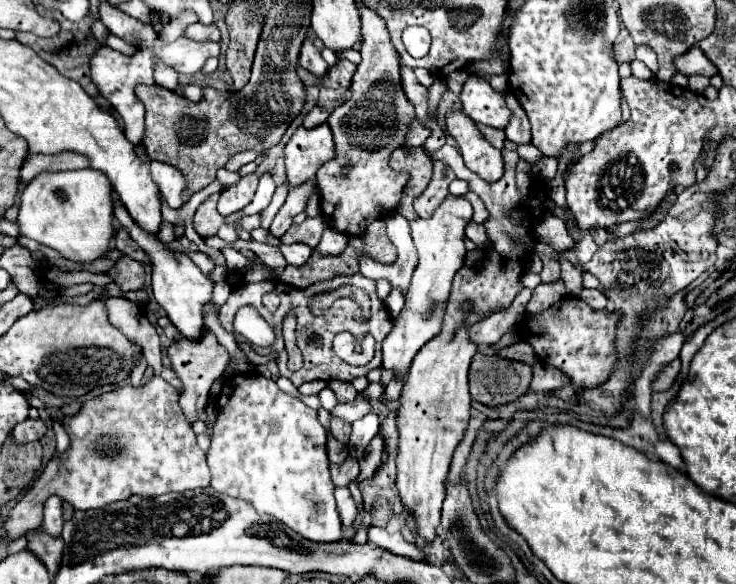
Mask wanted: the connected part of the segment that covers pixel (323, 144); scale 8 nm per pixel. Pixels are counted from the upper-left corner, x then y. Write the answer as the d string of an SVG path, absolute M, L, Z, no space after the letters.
M327 124L315 128L299 126L285 146L287 184L297 186L307 180L315 180L321 164L335 156L333 136Z

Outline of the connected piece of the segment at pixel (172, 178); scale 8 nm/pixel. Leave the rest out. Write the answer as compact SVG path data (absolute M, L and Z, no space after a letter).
M141 144L135 146L135 154L137 154L137 158L145 160L151 166L151 176L153 176L155 184L159 186L161 194L167 198L167 204L171 208L183 206L181 192L185 190L185 176L181 176L181 172L177 172L169 164L161 164L157 160L149 160L149 156L145 156L145 148L141 148Z

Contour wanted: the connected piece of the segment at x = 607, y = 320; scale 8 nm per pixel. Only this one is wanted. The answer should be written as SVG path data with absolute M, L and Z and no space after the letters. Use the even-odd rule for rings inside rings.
M567 296L567 302L557 302L543 312L525 314L515 330L517 334L529 342L537 356L545 360L545 364L561 368L569 378L575 390L595 388L609 378L613 370L613 362L617 358L615 352L615 324L619 320L617 312L593 312L581 298Z

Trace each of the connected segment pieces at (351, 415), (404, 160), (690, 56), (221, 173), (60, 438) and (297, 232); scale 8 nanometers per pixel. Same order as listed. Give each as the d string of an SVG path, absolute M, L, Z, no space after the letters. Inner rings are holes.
M357 396L357 400L351 402L351 404L337 404L331 410L331 414L335 418L339 418L343 422L349 422L349 424L353 424L359 418L363 418L367 412L369 412L369 402L365 398L361 398L361 396Z
M397 148L391 154L391 166L411 174L409 186L403 192L403 202L399 204L399 214L403 214L407 220L413 220L413 218L417 218L417 214L415 214L411 202L429 184L431 174L433 174L433 164L423 148Z
M695 44L693 48L689 48L685 54L681 56L675 56L673 60L675 64L675 70L685 74L685 76L693 76L693 74L701 74L701 76L715 76L717 74L717 68L713 70L713 64L705 58L705 54L701 52L701 48Z
M224 167L219 169L216 174L216 179L224 186L234 186L240 179L237 172L229 172Z
M53 421L52 426L56 437L56 451L59 453L64 452L70 445L69 436L59 422Z
M317 216L317 218L307 218L303 224L291 226L291 228L285 232L285 236L281 238L281 242L283 242L283 244L303 242L303 244L315 248L315 246L319 244L321 234L323 234L325 228L327 228L327 226L323 224L323 218L321 218L321 216Z

